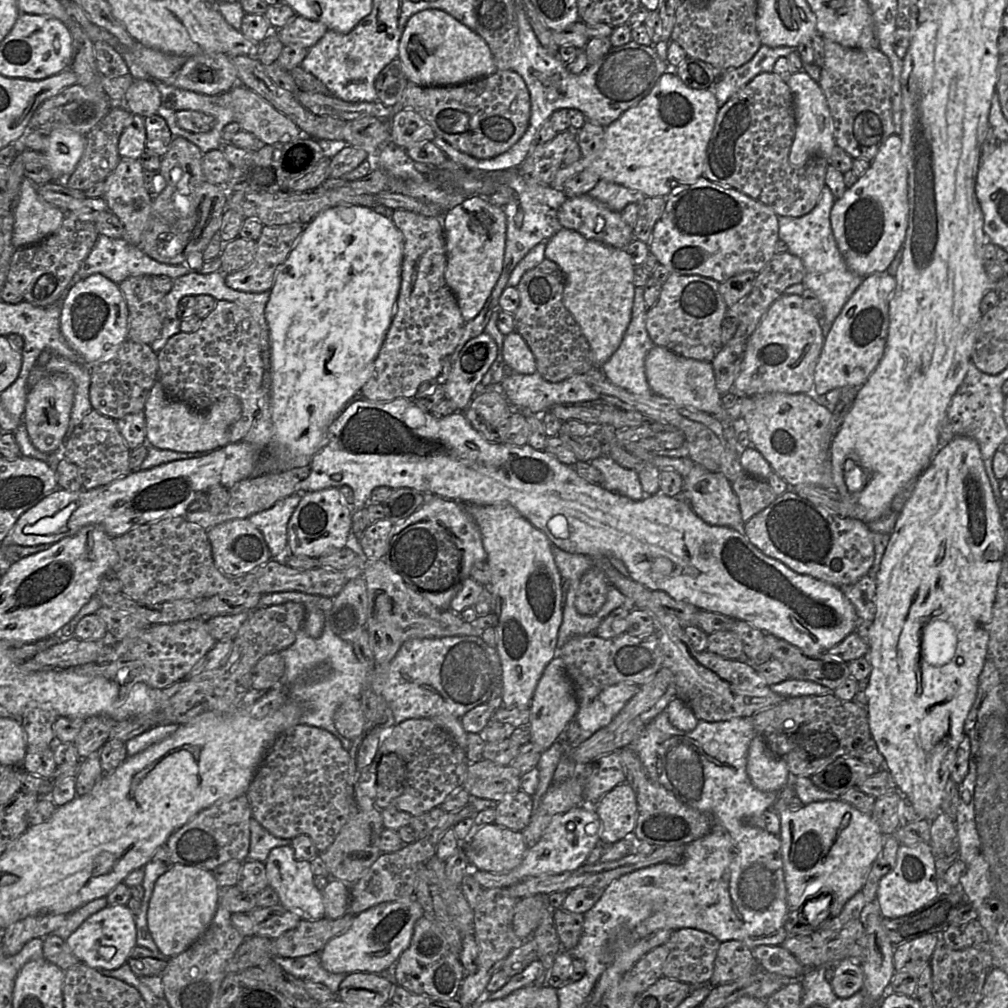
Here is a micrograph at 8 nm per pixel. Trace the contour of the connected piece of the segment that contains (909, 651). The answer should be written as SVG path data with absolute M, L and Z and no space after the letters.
M959 436L939 448L929 466L917 478L912 495L898 514L898 519L876 576L875 618L872 621L868 658L871 673L867 686L869 727L872 739L884 757L884 767L892 775L897 790L909 799L920 820L932 821L940 812L947 781L956 759L956 752L964 736L964 724L975 701L978 679L988 658L989 627L996 598L996 585L1006 557L1006 528L1000 505L994 497L986 474L978 443L970 437Z

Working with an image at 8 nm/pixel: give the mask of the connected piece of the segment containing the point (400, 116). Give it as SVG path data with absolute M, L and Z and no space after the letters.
M402 108L391 118L390 141L407 149L421 142L432 141L436 137L432 127L412 109Z

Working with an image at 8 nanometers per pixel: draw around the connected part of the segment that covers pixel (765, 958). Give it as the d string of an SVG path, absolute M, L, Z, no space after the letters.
M758 945L752 953L759 965L768 972L800 980L805 967L781 945Z

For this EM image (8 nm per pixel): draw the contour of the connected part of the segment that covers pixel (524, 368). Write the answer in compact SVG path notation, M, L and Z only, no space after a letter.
M516 331L504 337L503 358L516 373L534 374L537 372L536 360L531 349Z

